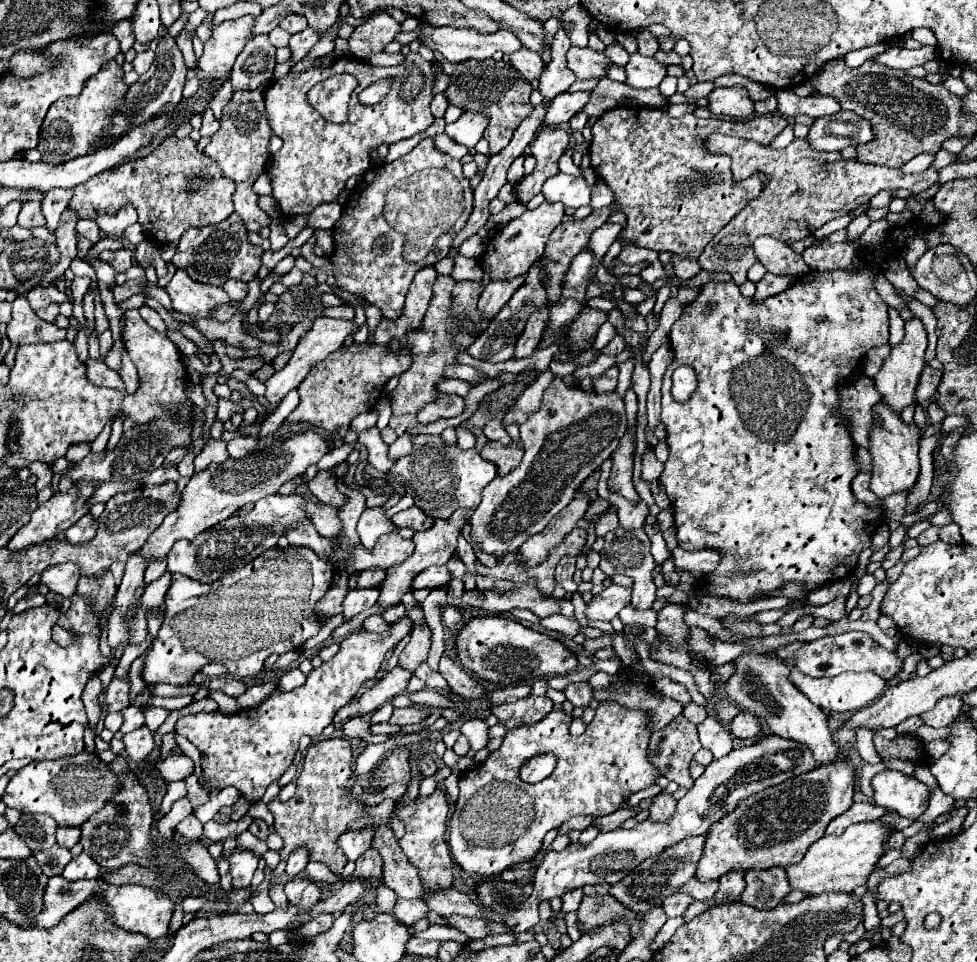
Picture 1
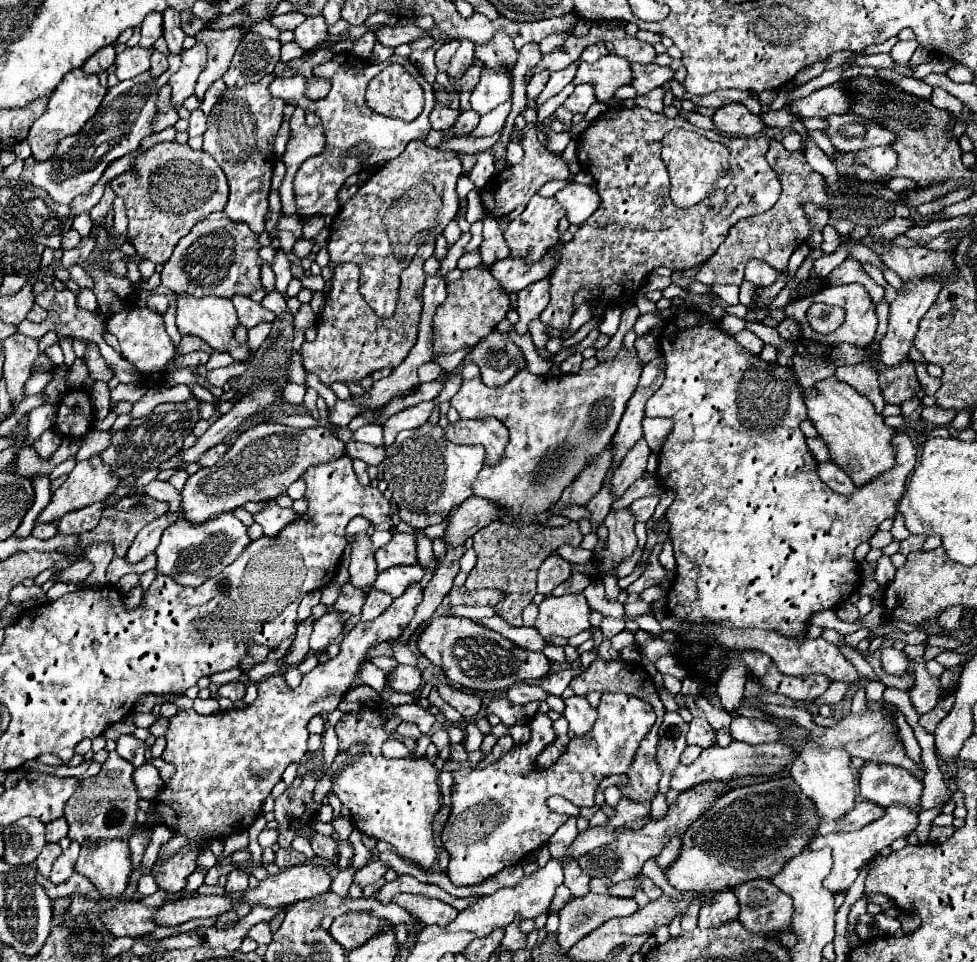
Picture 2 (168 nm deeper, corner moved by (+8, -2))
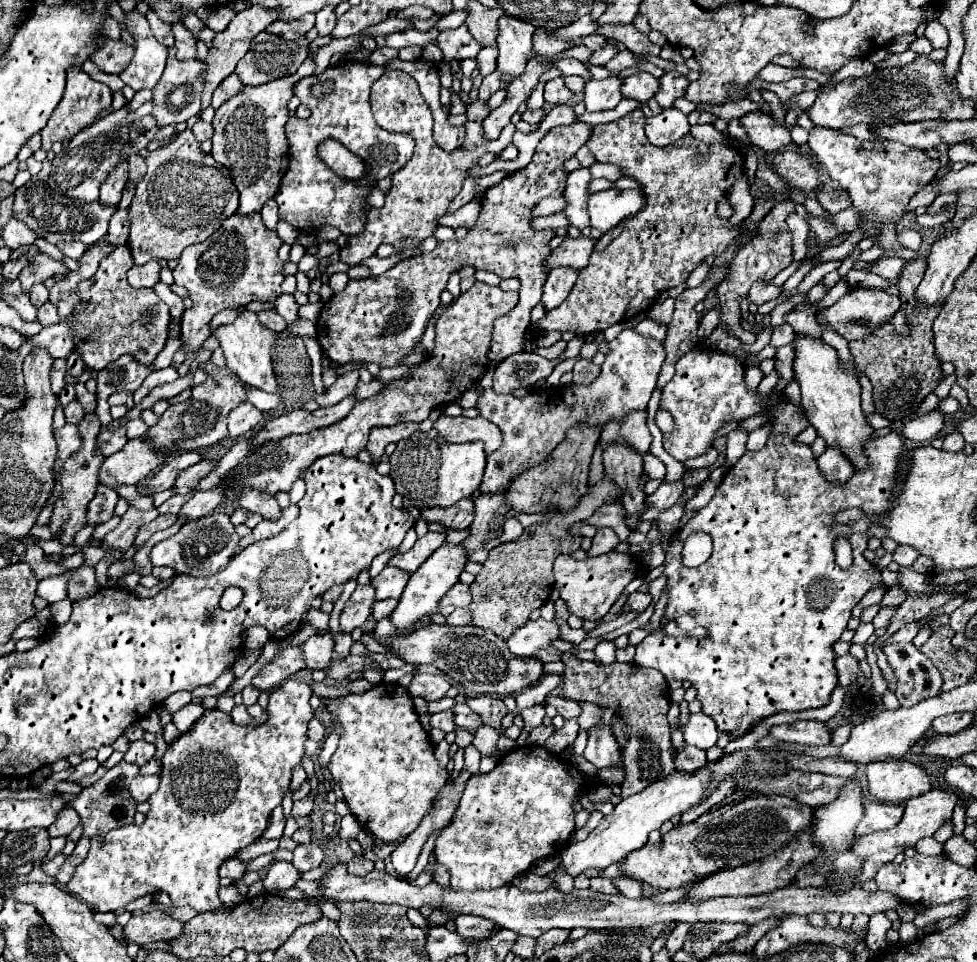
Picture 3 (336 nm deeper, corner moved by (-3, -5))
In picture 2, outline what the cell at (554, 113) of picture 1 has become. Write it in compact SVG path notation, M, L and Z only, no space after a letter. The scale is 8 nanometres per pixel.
M579 85L575 87L575 91L567 97L567 101L563 103L563 107L567 107L573 113L587 113L587 109L597 101L593 87L591 85Z

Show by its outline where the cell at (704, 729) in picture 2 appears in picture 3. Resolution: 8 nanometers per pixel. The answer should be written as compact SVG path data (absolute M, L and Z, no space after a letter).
M704 712L690 714L688 724L684 726L682 732L684 732L686 744L692 744L692 746L702 748L702 750L712 748L718 740L718 730L716 730L714 720L710 716L706 716Z

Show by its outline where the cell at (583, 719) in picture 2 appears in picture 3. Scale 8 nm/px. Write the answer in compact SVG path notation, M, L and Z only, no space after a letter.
M600 722L590 728L588 734L588 746L582 754L588 762L592 762L596 768L624 768L622 764L622 752L612 736L612 728L604 728Z

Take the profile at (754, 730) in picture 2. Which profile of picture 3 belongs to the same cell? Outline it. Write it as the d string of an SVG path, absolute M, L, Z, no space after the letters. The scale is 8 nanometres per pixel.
M798 720L794 724L774 726L770 736L782 742L798 742L806 746L826 746L832 738L830 728L824 722L816 720Z

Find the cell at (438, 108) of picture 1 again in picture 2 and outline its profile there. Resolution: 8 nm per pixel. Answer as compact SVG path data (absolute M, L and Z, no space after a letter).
M435 101L435 107L433 107L433 111L429 113L429 121L431 121L431 127L433 127L433 129L445 131L445 129L449 129L449 127L455 123L457 115L459 115L459 111L449 109L449 107L441 105L439 101Z

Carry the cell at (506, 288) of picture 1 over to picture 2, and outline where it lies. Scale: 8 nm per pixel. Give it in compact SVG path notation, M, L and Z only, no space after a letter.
M547 253L533 265L525 265L521 259L509 257L509 259L495 261L491 265L491 275L505 293L517 293L517 291L525 289L527 285L531 285L539 279L545 279L549 275L549 271L553 269L555 261L557 261L557 257L551 257Z

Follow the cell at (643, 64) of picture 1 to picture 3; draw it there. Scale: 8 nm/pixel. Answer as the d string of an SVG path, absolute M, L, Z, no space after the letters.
M666 72L660 78L660 90L656 92L654 98L662 108L670 108L670 106L674 106L674 102L678 98L686 96L688 84L690 84L690 80L686 76L682 76L680 72Z

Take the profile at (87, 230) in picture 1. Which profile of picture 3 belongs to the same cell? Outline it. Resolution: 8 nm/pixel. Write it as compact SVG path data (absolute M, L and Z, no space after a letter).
M64 242L64 244L58 244L58 248L60 248L60 252L62 252L64 256L78 260L78 258L86 252L88 246L86 246L86 244L80 244L80 242Z

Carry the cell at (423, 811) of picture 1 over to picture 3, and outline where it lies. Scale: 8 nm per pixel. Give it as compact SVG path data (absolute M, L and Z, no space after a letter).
M380 682L364 694L348 694L326 700L326 710L330 712L330 722L336 722L342 728L340 742L328 764L328 770L334 784L342 788L344 802L362 828L366 828L374 838L382 842L404 840L418 828L420 820L430 812L436 794L448 782L448 770L442 768L434 758L434 746L418 720L408 690L400 684Z

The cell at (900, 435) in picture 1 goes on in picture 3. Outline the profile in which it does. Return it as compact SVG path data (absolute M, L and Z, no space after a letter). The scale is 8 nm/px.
M804 334L794 336L794 380L802 388L802 406L806 410L808 422L818 430L818 436L826 440L828 446L840 448L854 468L868 466L862 454L864 444L872 436L862 408L860 408L860 382L856 374L842 368L836 350L822 342L822 338L810 338Z

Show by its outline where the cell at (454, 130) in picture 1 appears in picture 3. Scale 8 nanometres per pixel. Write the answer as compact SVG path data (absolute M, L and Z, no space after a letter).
M502 14L498 20L498 70L510 78L516 78L526 68L526 56L532 52L534 26Z

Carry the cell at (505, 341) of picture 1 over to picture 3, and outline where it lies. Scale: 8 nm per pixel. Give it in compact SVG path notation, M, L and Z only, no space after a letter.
M518 352L502 360L494 372L494 390L510 394L514 388L534 386L552 374L556 362L532 352Z

